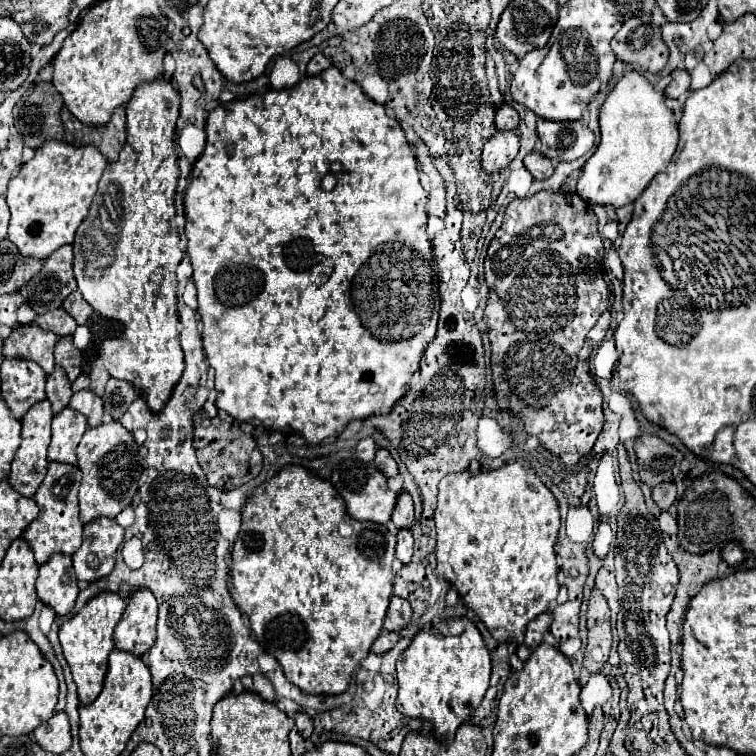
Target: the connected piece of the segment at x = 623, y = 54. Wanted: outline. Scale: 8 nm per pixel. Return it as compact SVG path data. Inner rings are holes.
M651 17L627 19L611 39L611 49L617 59L653 73L661 71L669 59L667 45L661 41L659 27L651 23Z

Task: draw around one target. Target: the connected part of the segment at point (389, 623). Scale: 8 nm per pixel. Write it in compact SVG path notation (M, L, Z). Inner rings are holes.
M391 597L391 605L385 617L385 631L401 631L411 619L411 605L401 597Z

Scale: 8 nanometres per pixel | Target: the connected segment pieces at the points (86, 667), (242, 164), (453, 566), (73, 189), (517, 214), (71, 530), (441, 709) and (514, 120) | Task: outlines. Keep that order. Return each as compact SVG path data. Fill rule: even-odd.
M105 591L93 597L71 621L63 623L59 629L61 649L71 667L81 705L93 703L103 689L103 679L107 673L107 657L113 651L113 629L121 621L125 607L127 603L117 593Z
M331 65L319 75L303 77L303 81L299 81L291 89L267 89L247 99L233 99L229 103L221 103L209 113L205 131L207 145L193 167L197 175L185 189L185 235L187 253L193 265L191 277L197 287L197 311L201 315L201 323L205 321L203 349L209 365L215 371L215 391L219 409L229 413L237 421L251 423L253 427L265 427L271 431L291 429L295 433L301 433L307 443L313 445L321 443L325 437L341 435L343 427L353 419L365 419L369 415L389 411L407 393L411 377L419 369L425 345L429 345L421 343L421 333L427 329L429 317L437 309L433 307L433 299L419 299L419 307L399 307L399 303L415 303L415 287L427 287L427 261L431 265L431 275L439 279L437 269L433 269L435 255L427 237L427 191L421 185L417 159L403 129L399 127L399 121L387 117L383 105L371 101L355 81L345 79L341 71ZM229 143L233 145L231 151L227 149ZM335 161L341 163L343 169L337 173L337 187L327 193L321 189L319 183L331 171L331 163Z
M515 459L513 463L507 463L507 465L503 465L499 469L493 469L493 471L479 471L479 473L473 475L467 469L467 471L461 471L461 473L449 473L449 475L445 475L441 479L441 483L439 483L439 499L437 499L437 507L435 507L435 515L433 515L435 529L437 529L437 551L435 551L437 553L437 571L451 585L457 587L457 591L463 597L465 605L479 615L479 619L487 625L487 629L491 631L491 635L497 641L515 641L515 643L521 643L529 619L537 617L539 613L545 613L555 603L555 597L559 593L559 583L557 583L557 571L559 571L559 567L557 567L557 561L555 561L555 549L553 549L553 545L557 543L559 519L561 517L559 517L557 499L545 487L545 483L537 477L537 473L531 467L531 463L525 461L525 459Z
M47 141L35 151L35 157L11 179L5 195L11 209L9 241L23 257L47 259L59 247L73 243L77 227L89 213L105 167L107 159L95 145L73 147L61 141Z
M539 191L533 197L509 203L503 225L493 237L485 257L485 279L489 285L485 323L493 349L491 369L497 403L521 419L525 433L535 435L543 447L561 457L567 469L575 467L577 461L591 451L603 427L603 395L589 373L591 353L581 353L577 361L587 333L593 329L599 315L611 307L603 253L597 217L587 201L577 193L565 197L561 191Z
M49 463L49 471L33 497L39 505L39 517L25 529L23 539L35 553L35 561L43 565L53 553L73 555L83 541L83 523L79 521L79 505L77 505L77 491L81 483L81 471L77 465L67 463Z
M467 617L461 619L445 619L437 625L423 627L411 645L399 655L397 659L397 683L399 683L399 695L397 695L397 709L403 715L429 719L433 723L433 733L439 741L449 743L455 737L457 727L469 719L475 709L479 707L487 687L489 687L489 675L491 675L491 657L489 649L479 633L479 629L469 621Z
M503 103L497 109L495 125L497 125L497 129L517 129L517 125L519 125L519 113L511 105Z

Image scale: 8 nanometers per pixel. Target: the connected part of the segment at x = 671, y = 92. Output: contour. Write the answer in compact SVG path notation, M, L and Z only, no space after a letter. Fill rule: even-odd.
M675 69L671 73L671 83L667 85L665 89L665 95L669 99L677 99L681 93L689 91L689 85L691 85L691 75L687 69Z

